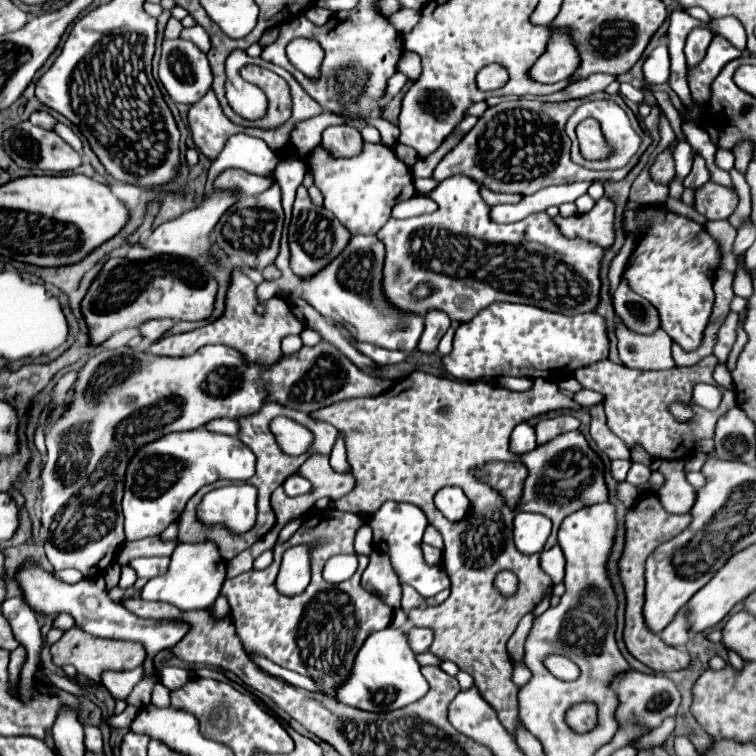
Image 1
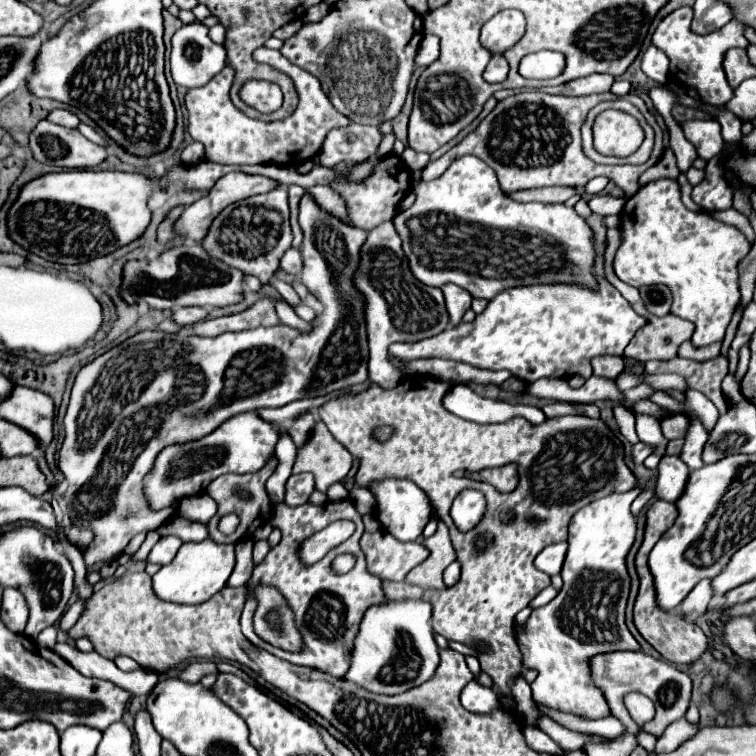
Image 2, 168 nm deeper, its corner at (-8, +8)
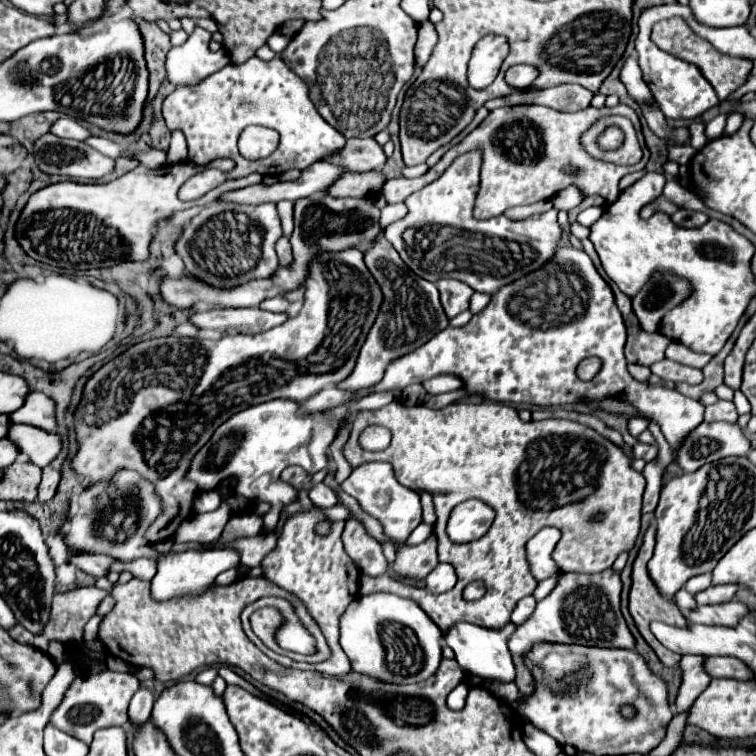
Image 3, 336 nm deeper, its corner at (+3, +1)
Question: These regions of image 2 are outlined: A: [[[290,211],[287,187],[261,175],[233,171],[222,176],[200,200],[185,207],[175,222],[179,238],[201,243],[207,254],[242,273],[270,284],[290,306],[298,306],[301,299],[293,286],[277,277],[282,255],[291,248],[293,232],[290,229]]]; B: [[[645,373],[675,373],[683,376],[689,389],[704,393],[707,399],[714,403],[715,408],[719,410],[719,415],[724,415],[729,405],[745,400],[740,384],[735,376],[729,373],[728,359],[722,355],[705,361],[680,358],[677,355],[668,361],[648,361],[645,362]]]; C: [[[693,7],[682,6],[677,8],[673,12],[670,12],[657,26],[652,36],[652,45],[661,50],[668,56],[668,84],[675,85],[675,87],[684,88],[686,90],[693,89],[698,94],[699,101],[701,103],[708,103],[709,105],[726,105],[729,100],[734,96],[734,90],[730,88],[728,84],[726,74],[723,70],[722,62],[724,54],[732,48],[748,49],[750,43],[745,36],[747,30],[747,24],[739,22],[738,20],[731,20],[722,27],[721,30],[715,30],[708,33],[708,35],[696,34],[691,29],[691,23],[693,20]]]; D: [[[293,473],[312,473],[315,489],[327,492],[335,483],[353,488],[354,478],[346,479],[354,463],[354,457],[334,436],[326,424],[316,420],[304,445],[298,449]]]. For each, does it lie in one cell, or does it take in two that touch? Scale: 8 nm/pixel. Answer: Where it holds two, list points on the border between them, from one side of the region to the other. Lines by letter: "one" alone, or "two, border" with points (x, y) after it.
A: two, border (280, 186), (270, 191), (249, 195), (230, 203), (207, 227), (201, 243)
B: two, border (728, 372), (723, 378), (720, 388), (729, 404)
C: one
D: one

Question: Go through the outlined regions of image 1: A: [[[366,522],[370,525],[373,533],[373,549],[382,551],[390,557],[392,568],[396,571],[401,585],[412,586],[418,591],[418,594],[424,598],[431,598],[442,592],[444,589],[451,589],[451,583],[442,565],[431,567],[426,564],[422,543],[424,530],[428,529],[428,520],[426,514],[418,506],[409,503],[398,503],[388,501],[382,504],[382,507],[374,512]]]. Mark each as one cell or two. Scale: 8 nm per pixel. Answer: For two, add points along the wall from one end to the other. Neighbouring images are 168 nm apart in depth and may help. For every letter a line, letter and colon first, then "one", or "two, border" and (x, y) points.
A: one

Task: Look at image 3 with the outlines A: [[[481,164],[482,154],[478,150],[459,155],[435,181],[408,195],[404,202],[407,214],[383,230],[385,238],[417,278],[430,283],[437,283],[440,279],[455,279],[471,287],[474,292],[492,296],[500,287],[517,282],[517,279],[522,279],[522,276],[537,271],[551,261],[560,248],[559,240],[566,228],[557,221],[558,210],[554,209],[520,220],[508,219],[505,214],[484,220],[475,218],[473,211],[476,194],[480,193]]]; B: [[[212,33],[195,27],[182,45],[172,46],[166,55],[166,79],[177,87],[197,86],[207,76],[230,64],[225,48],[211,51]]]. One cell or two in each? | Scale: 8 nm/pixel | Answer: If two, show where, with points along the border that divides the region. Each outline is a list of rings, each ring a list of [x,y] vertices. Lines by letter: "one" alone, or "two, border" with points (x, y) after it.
A: one
B: one

